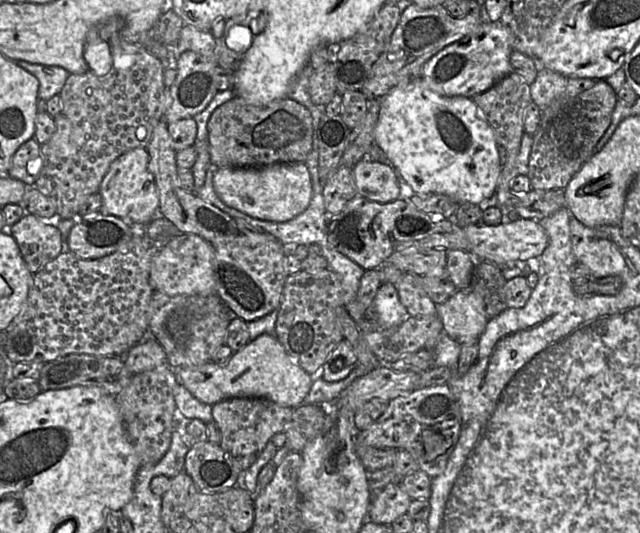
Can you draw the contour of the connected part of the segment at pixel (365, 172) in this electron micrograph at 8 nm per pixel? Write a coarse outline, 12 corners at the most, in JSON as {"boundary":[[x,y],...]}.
{"boundary":[[363,158],[353,167],[357,194],[374,202],[398,199],[399,177]]}

